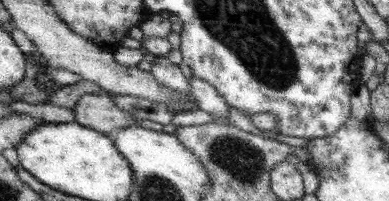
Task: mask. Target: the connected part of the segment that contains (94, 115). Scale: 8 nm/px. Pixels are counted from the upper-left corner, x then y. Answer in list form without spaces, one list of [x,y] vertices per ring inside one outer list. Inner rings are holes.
[[[110,93],[84,94],[73,110],[75,122],[108,136],[119,129],[137,126],[137,117],[119,109]]]

